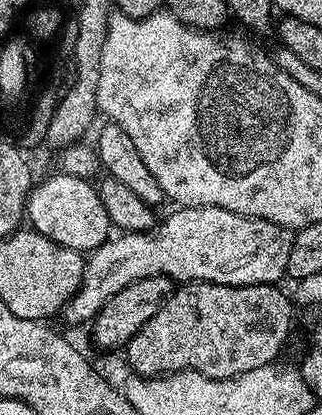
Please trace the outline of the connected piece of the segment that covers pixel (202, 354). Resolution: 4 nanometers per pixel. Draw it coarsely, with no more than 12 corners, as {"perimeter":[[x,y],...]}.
{"perimeter":[[179,285],[124,347],[135,375],[275,361],[277,285]]}

